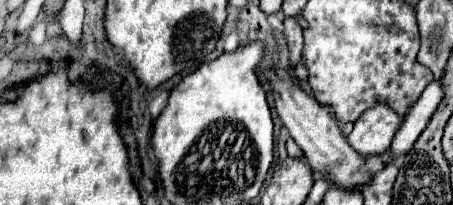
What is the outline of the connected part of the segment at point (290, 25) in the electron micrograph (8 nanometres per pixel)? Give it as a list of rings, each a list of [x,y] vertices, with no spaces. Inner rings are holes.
[[[295,16],[285,18],[285,38],[287,38],[287,46],[291,52],[291,66],[295,66],[303,54],[303,28],[299,26]]]

